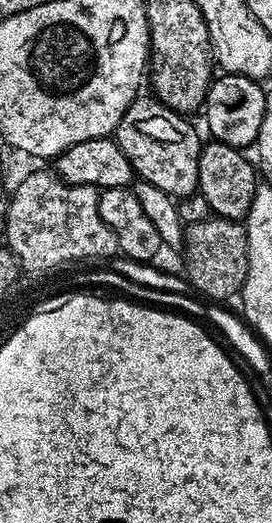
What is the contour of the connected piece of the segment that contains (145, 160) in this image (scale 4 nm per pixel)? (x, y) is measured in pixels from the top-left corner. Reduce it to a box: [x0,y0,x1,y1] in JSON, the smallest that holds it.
[114,96,203,198]

